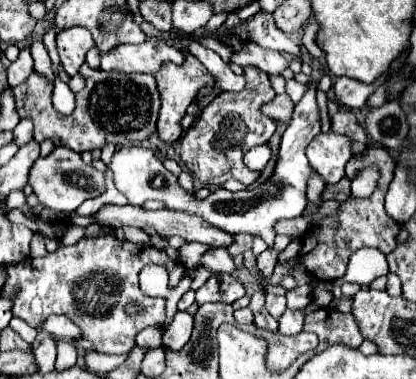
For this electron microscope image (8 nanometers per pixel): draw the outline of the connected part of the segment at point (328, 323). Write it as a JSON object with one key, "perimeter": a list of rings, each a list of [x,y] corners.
{"perimeter":[[[324,307],[306,315],[302,331],[318,335],[318,353],[332,343],[348,343],[350,347],[360,347],[364,341],[352,313],[340,313],[332,307]]]}

